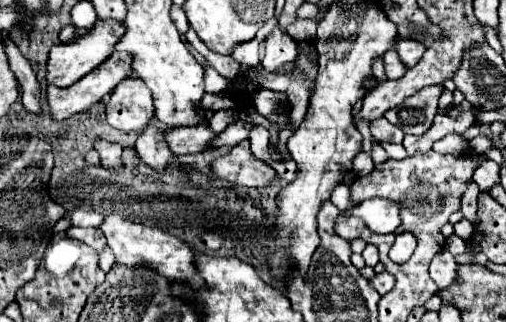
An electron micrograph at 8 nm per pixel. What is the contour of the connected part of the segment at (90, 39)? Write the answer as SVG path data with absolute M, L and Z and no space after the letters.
M96 20L96 24L82 36L76 36L70 44L58 44L50 50L50 60L48 60L48 82L56 86L70 86L76 80L80 80L84 74L92 72L96 66L100 66L112 52L116 42L124 36L126 24L118 20Z

